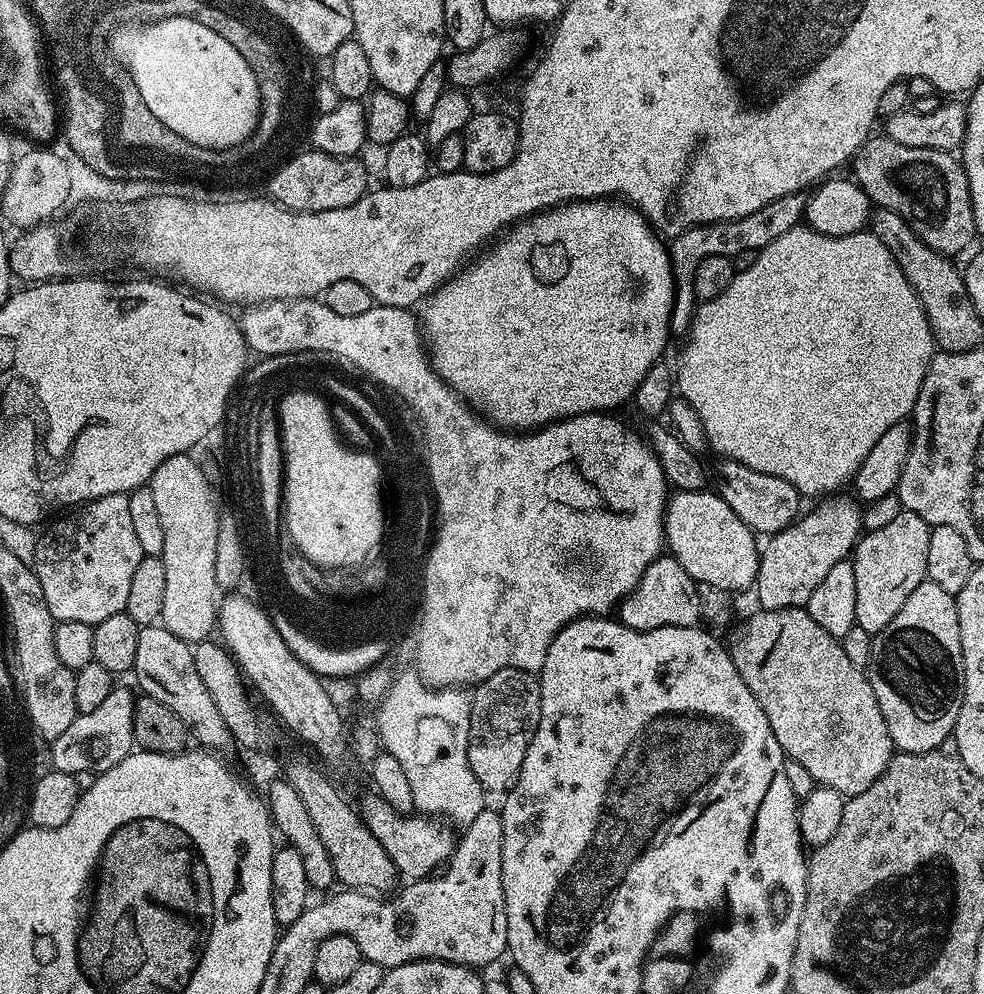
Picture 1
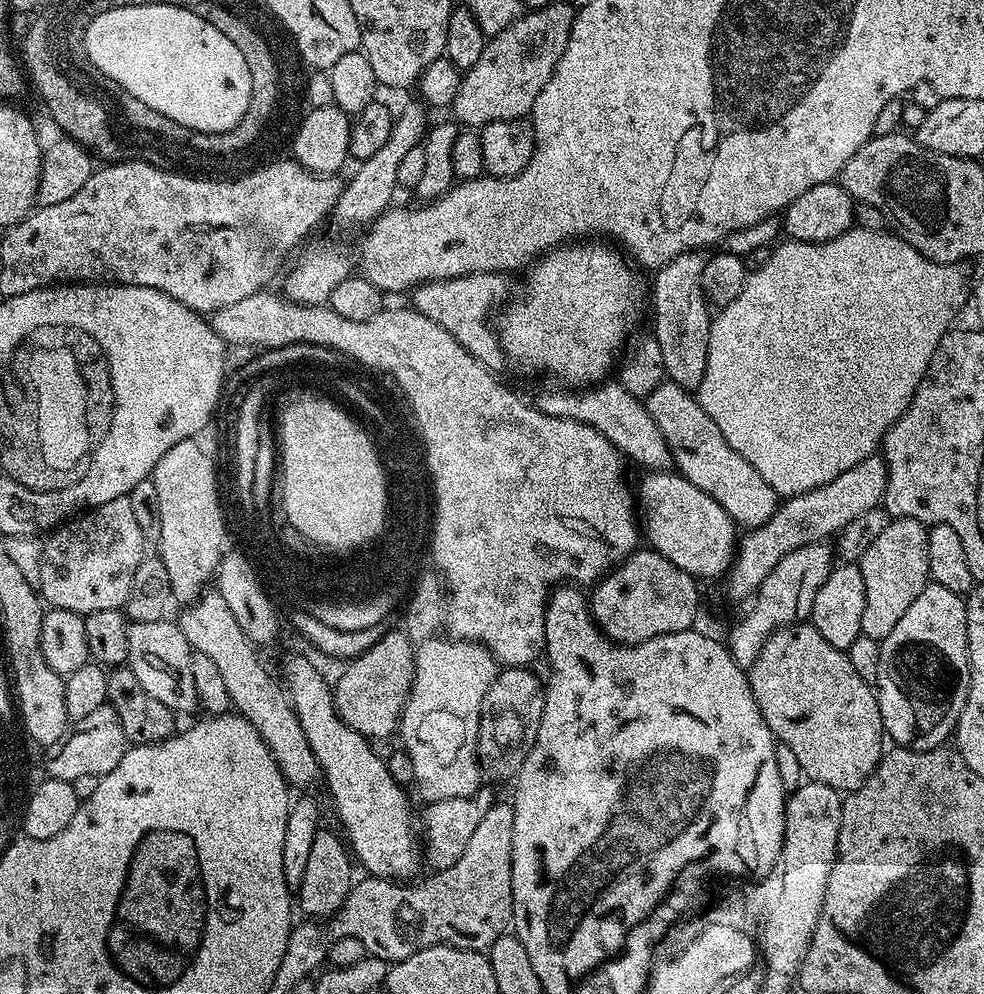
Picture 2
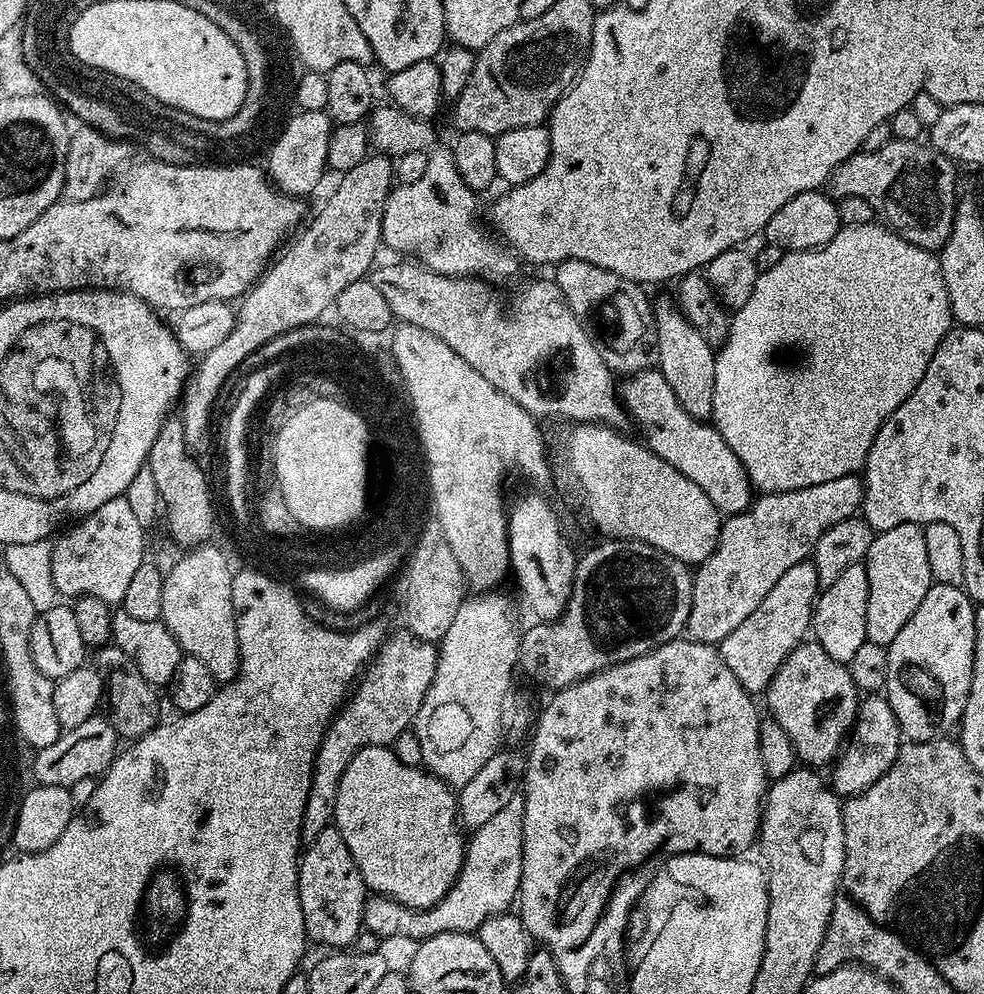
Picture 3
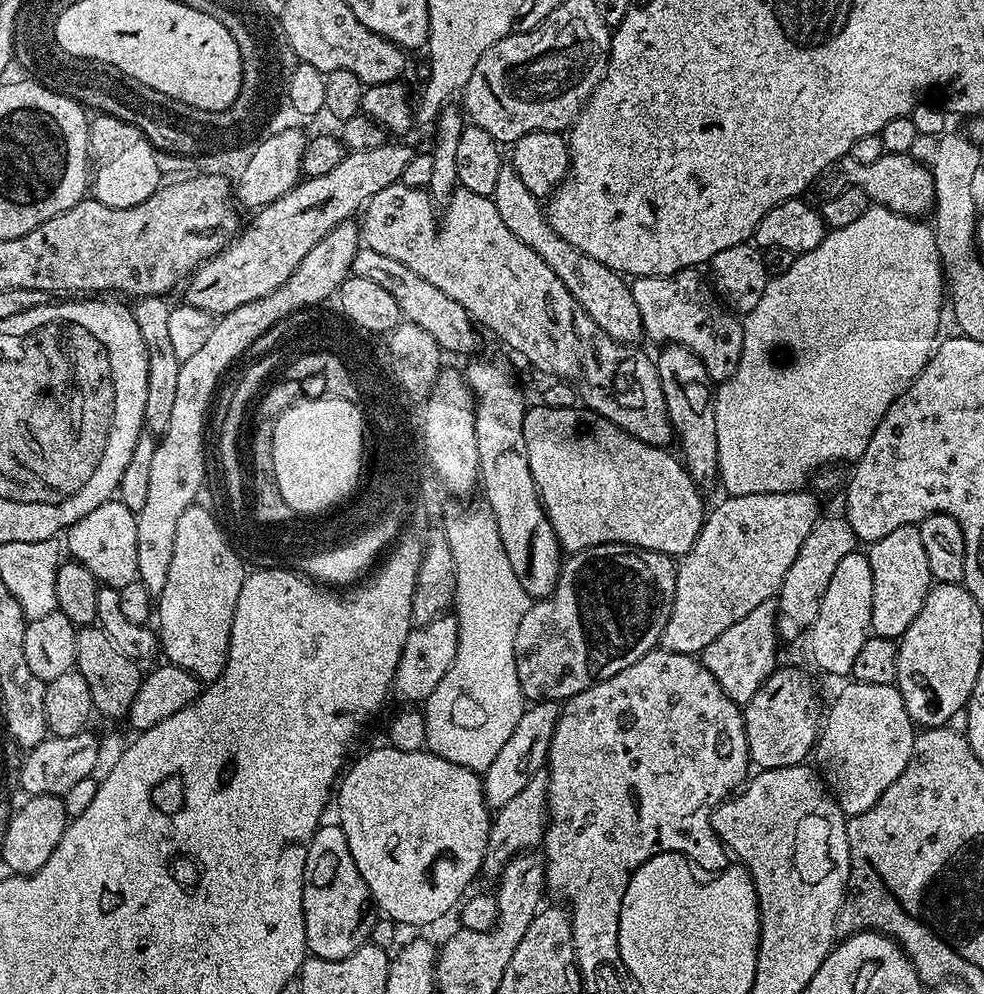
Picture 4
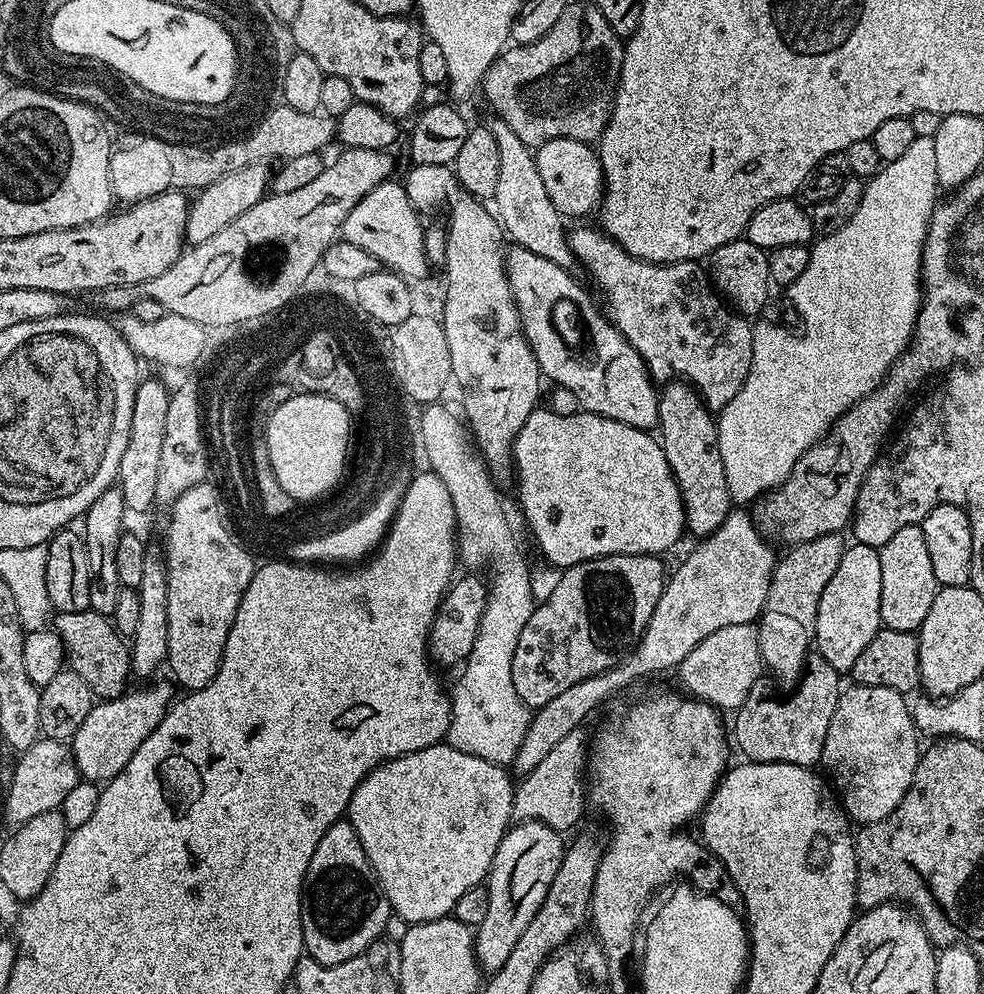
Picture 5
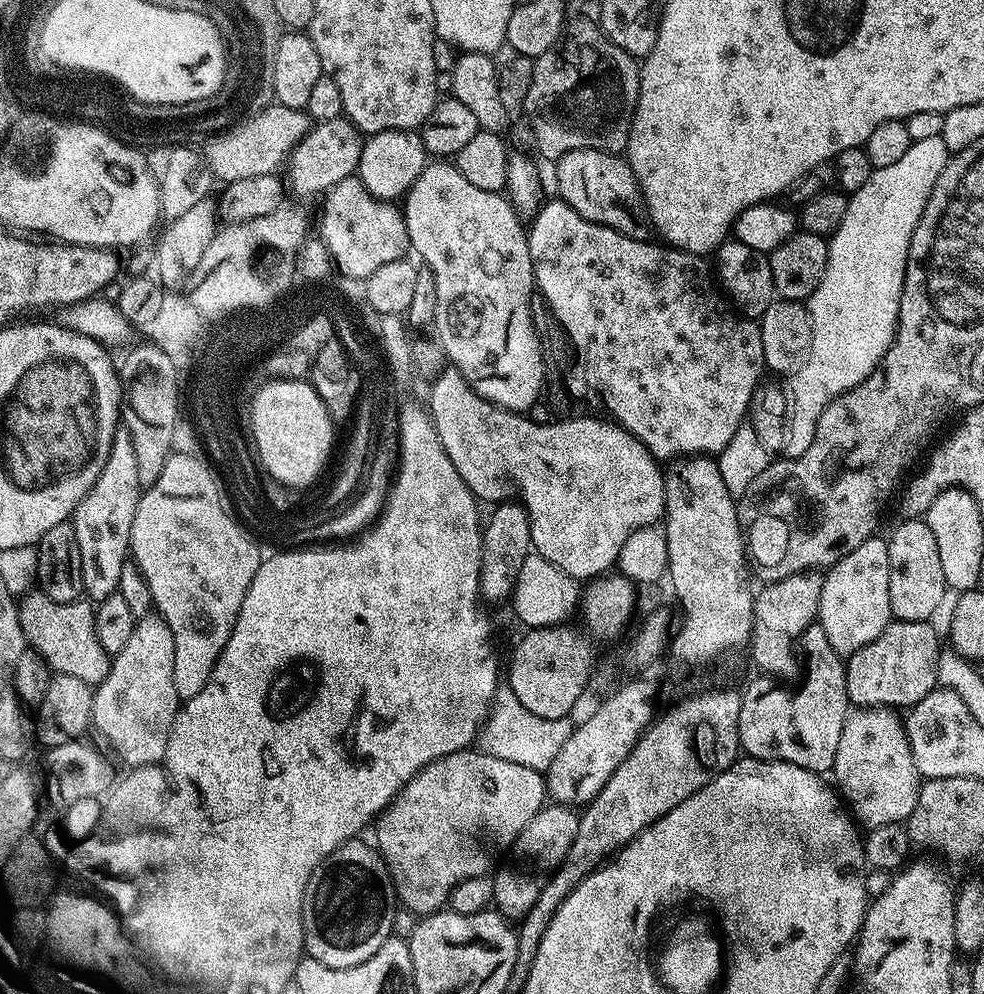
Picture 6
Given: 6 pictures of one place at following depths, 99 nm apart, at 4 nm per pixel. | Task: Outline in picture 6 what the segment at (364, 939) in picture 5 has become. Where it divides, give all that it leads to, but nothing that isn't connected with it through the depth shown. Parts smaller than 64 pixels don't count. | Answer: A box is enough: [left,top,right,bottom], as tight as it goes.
[302,838,398,968]

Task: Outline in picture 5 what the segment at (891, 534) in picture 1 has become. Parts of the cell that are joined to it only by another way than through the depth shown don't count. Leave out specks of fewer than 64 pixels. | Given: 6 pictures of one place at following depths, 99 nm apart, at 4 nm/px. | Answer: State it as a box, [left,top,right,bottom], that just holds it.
[878,524,938,632]

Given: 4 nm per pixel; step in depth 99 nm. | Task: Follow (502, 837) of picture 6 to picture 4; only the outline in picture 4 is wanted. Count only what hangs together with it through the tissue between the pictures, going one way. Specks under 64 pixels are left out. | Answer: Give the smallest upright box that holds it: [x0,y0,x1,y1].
[334,746,493,926]

